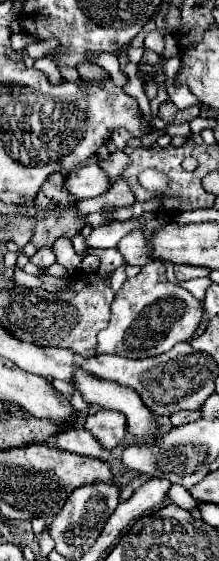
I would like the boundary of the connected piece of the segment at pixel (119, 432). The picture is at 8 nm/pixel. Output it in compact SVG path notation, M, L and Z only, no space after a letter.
M96 410L88 414L84 428L106 448L116 448L126 434L126 418L114 410Z

